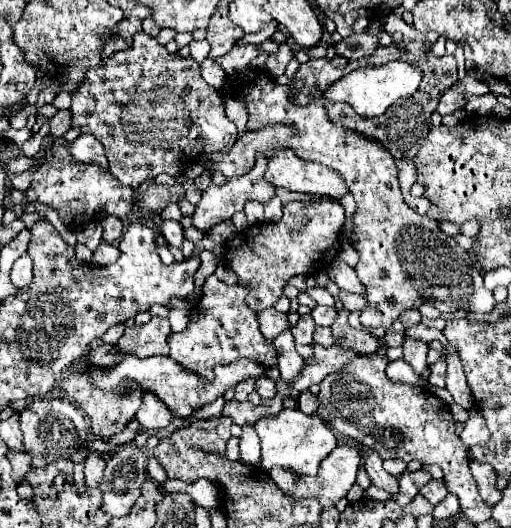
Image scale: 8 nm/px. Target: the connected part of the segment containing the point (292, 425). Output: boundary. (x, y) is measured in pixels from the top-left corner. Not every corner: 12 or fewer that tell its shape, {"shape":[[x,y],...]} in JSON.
{"shape":[[282,409],[254,427],[262,469],[316,475],[338,445],[318,415]]}

